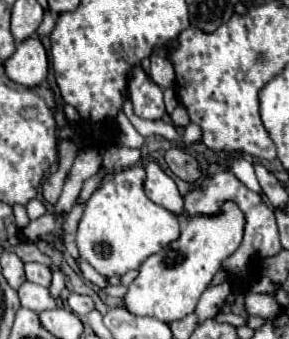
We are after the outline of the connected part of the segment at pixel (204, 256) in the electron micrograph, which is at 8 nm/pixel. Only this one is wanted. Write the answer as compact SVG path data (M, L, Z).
M228 201L224 205L220 217L192 217L184 227L178 241L170 243L164 251L148 257L140 269L138 277L128 285L126 295L122 297L122 305L138 317L156 317L164 323L172 323L184 319L194 313L200 295L210 285L216 269L220 269L222 261L228 259L240 245L240 237L244 233L244 217L236 205Z

